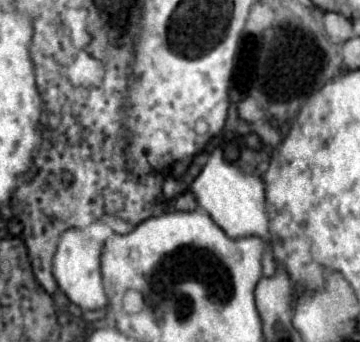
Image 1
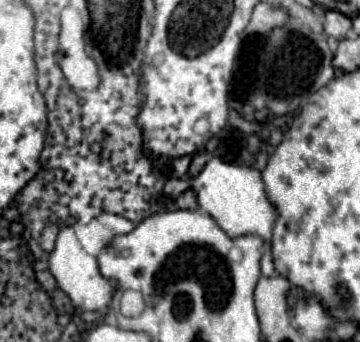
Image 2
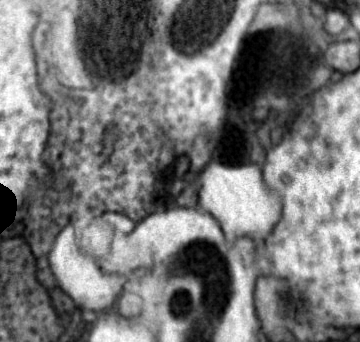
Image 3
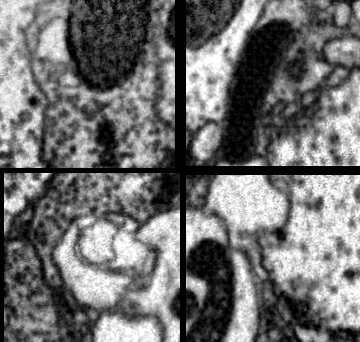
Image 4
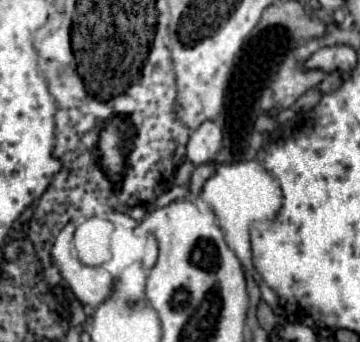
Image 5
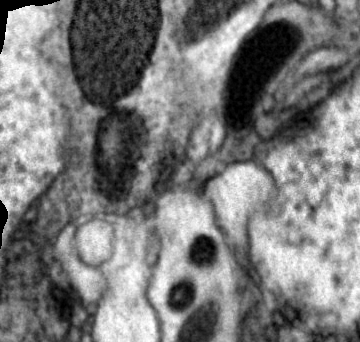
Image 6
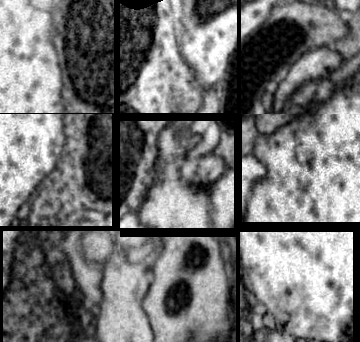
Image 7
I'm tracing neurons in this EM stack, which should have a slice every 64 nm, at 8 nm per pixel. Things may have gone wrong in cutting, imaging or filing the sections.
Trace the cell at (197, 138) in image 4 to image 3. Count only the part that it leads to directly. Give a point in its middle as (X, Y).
(200, 157)

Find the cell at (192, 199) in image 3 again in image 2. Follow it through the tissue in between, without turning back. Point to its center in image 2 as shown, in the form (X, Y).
(188, 200)

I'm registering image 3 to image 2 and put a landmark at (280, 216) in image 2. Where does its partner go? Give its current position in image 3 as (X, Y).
(280, 216)

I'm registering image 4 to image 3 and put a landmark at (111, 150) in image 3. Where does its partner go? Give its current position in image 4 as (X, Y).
(106, 147)

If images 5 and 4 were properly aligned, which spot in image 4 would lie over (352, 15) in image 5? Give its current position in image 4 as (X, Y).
(357, 10)

